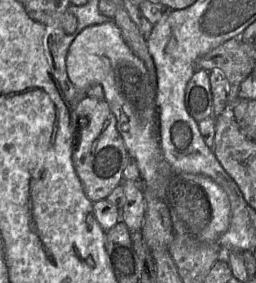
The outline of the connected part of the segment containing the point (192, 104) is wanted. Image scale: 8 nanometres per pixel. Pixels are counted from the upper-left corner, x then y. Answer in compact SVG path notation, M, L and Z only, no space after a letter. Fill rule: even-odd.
M197 69L185 91L185 106L196 122L213 116L213 96L209 71Z

